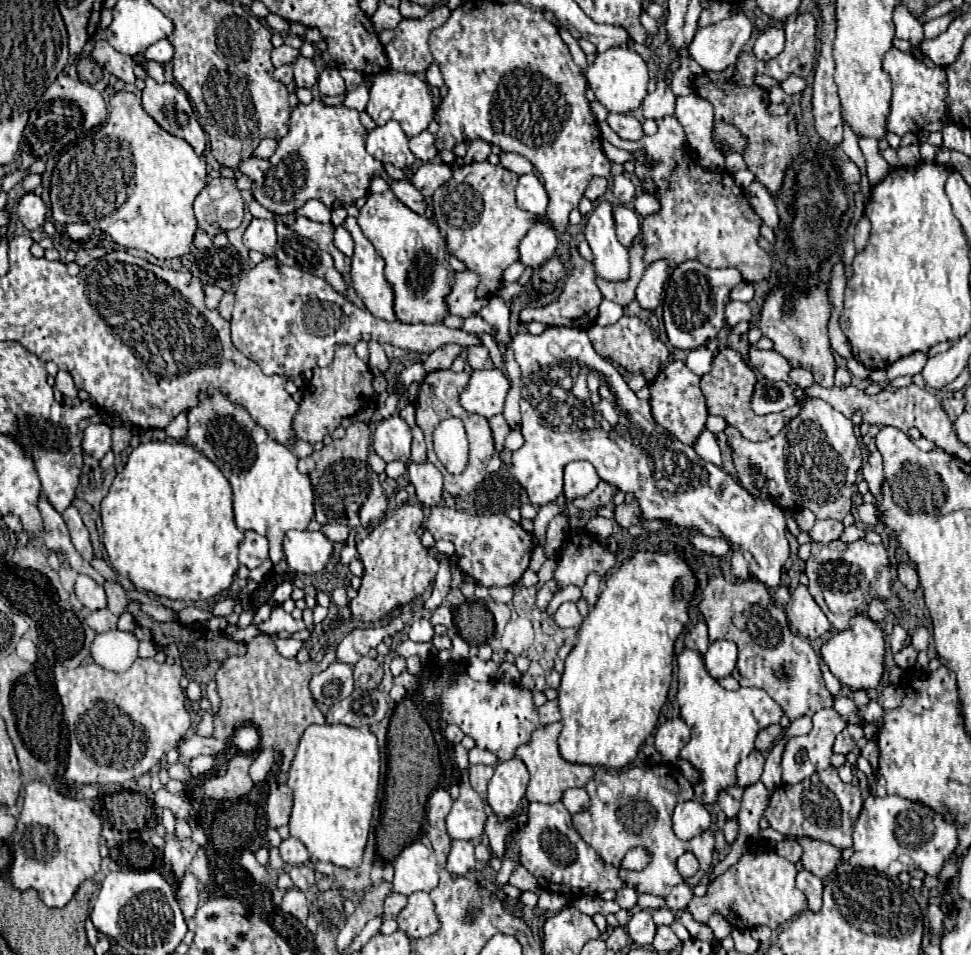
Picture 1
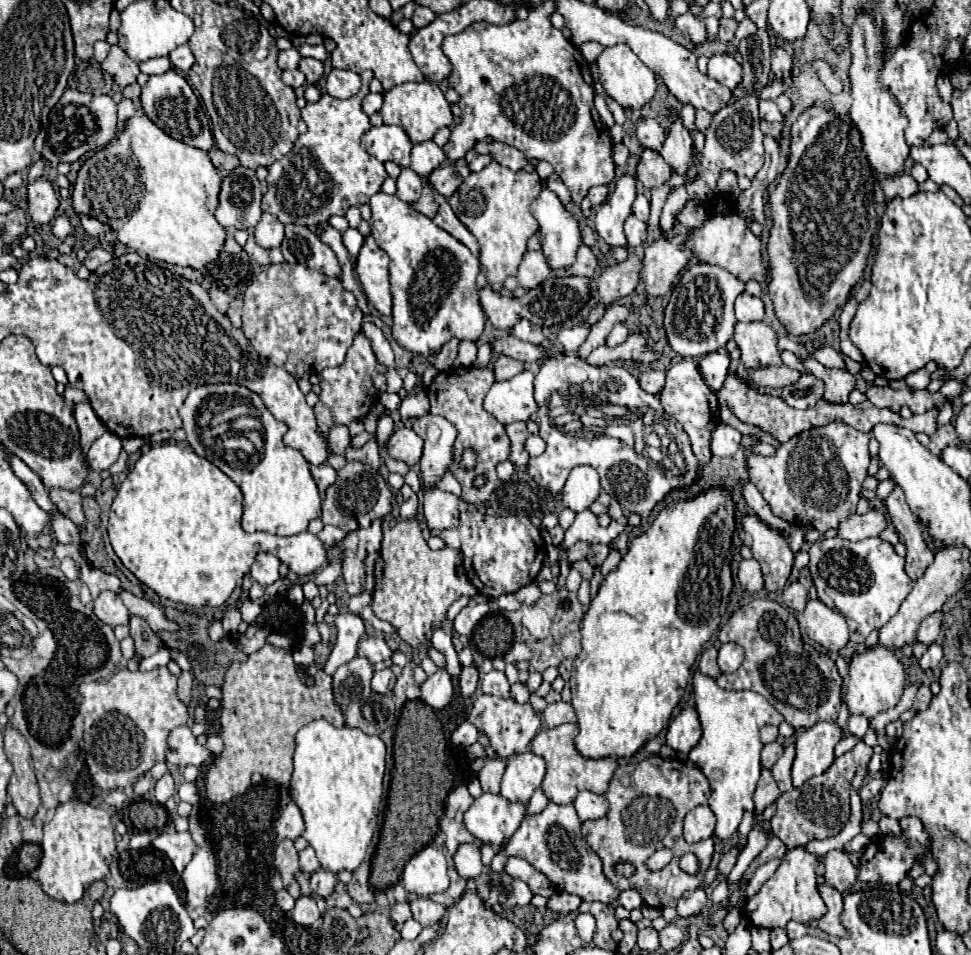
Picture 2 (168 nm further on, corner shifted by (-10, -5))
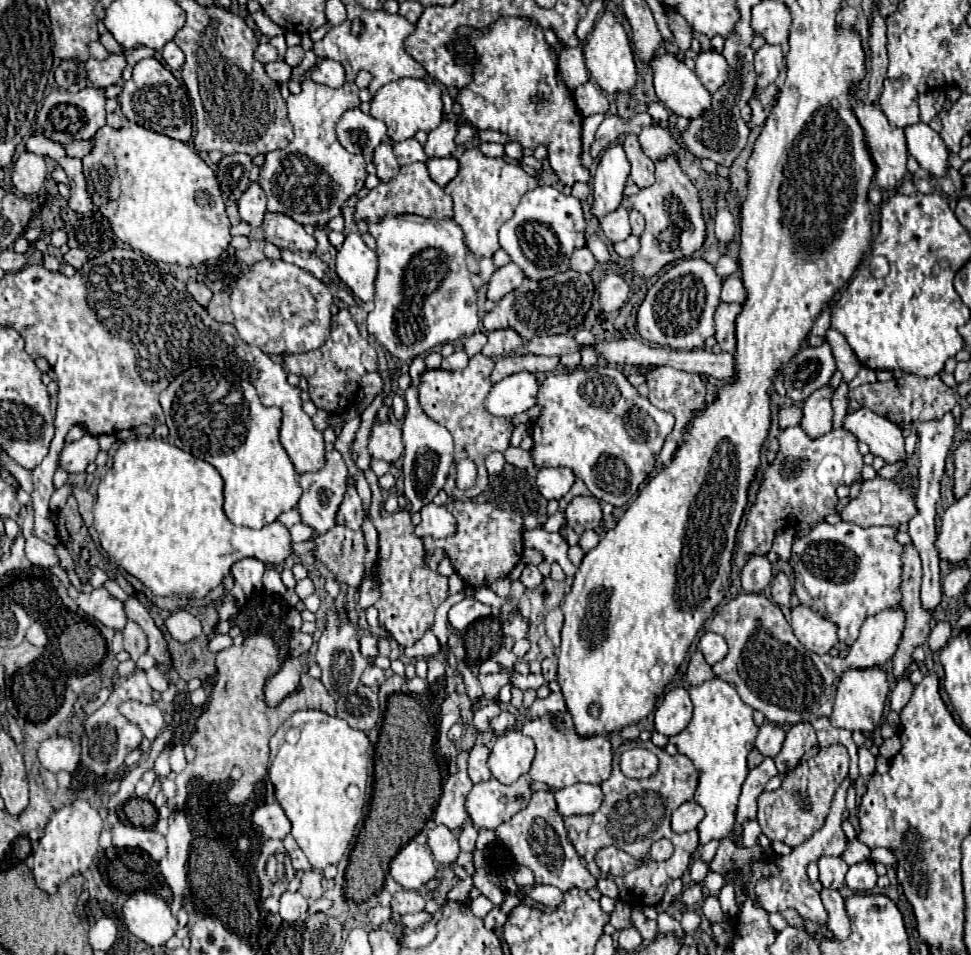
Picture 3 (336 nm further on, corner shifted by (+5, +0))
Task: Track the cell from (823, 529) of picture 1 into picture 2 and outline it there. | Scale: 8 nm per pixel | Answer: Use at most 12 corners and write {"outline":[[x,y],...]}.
{"outline":[[870,509],[838,525],[848,541],[878,537],[888,525],[886,513]]}

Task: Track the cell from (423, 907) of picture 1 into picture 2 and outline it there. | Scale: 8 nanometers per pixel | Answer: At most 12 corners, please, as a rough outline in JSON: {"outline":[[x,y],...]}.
{"outline":[[428,897],[410,901],[412,917],[424,927],[440,921],[442,905]]}

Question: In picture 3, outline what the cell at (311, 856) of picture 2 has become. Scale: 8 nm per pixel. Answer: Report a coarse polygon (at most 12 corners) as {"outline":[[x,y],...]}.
{"outline":[[299,848],[289,852],[295,870],[309,870],[309,860]]}

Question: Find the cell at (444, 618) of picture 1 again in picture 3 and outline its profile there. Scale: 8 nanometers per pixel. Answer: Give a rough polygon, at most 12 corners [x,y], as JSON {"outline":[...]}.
{"outline":[[463,598],[449,610],[449,624],[465,630],[493,610],[475,598]]}

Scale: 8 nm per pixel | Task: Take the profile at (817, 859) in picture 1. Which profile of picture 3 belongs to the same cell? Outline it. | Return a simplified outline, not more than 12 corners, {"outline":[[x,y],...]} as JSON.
{"outline":[[823,856],[817,862],[825,888],[845,884],[847,864],[843,858]]}

